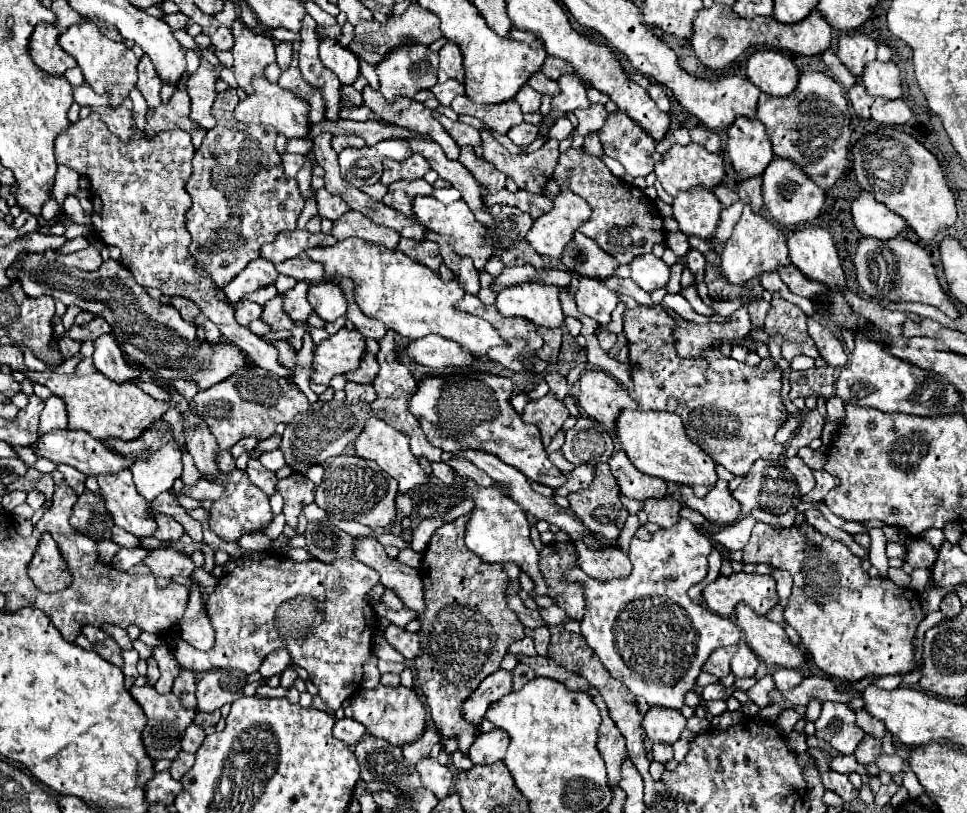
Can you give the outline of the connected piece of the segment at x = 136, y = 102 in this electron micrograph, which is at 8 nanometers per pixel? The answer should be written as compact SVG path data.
M129 93L129 98L133 102L133 120L144 135L146 134L146 111L148 109L146 100L141 93Z

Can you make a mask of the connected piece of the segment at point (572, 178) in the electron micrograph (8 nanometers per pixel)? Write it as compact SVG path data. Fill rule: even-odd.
M568 149L560 155L560 161L554 169L552 177L562 189L570 189L572 193L586 199L592 207L592 217L580 225L580 231L594 239L606 253L610 253L618 263L626 265L634 257L650 253L652 245L666 243L666 229L662 217L656 213L656 207L650 199L646 199L640 189L628 185L614 177L610 169L596 157L584 153L582 149Z

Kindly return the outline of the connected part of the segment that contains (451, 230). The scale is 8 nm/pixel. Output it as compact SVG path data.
M416 197L414 199L414 215L426 229L432 229L432 231L436 231L440 235L450 237L452 243L454 243L456 253L472 257L476 269L484 269L484 265L494 257L494 251L496 251L494 239L488 235L488 229L482 223L476 221L472 209L468 207L468 203L464 199L460 199L460 201L452 203L452 205L442 205L434 197Z

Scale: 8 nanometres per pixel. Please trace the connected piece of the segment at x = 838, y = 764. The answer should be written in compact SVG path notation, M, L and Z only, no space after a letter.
M854 754L832 758L830 760L830 769L844 774L848 774L852 770L857 771L863 782L869 783L870 781L866 765L858 763Z

